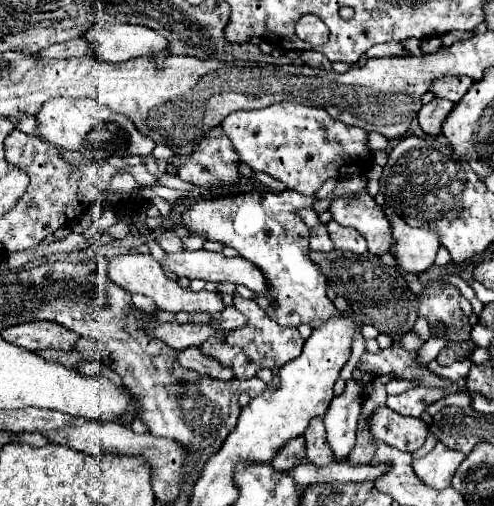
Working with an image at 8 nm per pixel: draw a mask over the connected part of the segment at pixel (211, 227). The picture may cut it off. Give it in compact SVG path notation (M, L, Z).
M253 189L247 193L227 193L195 199L187 211L183 211L183 229L191 235L201 235L207 241L219 241L233 247L243 259L257 265L267 279L269 291L255 293L257 305L283 327L299 327L301 323L313 329L331 317L335 305L327 299L327 279L309 259L309 229L297 215L297 209L311 207L315 197L305 197L297 191L271 193Z

